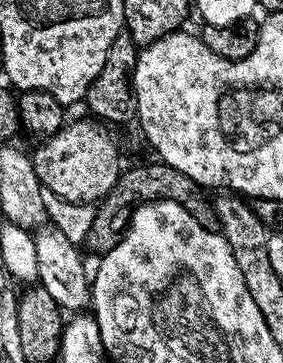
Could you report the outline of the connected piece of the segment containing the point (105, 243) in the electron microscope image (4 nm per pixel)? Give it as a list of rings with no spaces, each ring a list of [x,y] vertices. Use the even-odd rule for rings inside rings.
[[[163,163],[155,164],[136,165],[133,169],[125,168],[111,191],[96,205],[94,227],[90,227],[86,242],[87,248],[92,248],[93,254],[103,255],[109,249],[113,249],[120,242],[120,238],[124,230],[128,228],[128,223],[136,214],[136,210],[155,201],[178,203],[178,207],[182,207],[190,215],[194,215],[194,219],[198,219],[198,223],[202,223],[202,227],[206,227],[206,231],[220,232],[220,220],[216,214],[215,204],[210,197],[208,201],[207,195],[204,194],[207,192],[202,186],[194,179],[190,179],[190,175],[182,175],[182,171],[178,171],[174,167]]]

